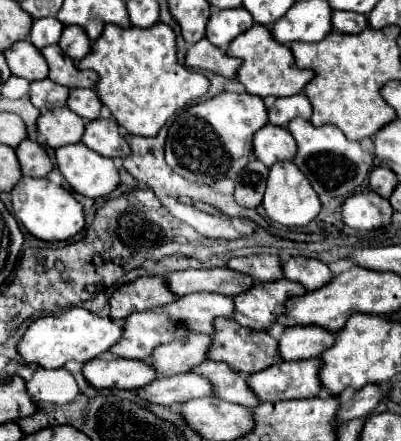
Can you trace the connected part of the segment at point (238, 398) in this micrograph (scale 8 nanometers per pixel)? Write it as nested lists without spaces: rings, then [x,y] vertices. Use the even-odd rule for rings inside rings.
[[[204,361],[192,371],[206,375],[214,385],[214,395],[222,397],[224,401],[240,403],[250,409],[260,405],[260,399],[248,389],[248,377],[242,373],[236,373],[230,365],[224,365],[218,361]]]

